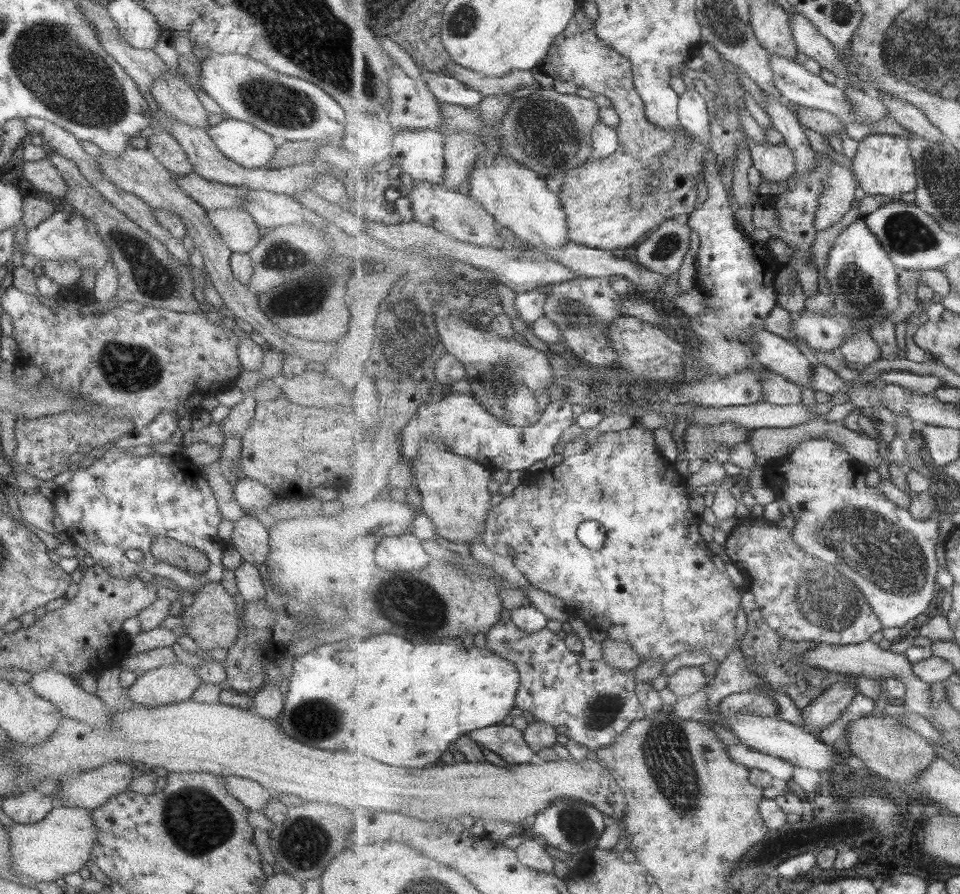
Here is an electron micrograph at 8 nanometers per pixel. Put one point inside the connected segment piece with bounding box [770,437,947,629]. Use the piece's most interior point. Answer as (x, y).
(892, 556)

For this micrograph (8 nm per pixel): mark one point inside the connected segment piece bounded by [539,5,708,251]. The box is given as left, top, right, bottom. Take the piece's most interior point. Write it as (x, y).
(610, 206)

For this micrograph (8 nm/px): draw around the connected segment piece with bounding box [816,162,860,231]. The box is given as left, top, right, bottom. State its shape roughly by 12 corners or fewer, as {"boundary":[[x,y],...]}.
{"boundary":[[831,164],[817,213],[818,231],[852,210],[860,183]]}

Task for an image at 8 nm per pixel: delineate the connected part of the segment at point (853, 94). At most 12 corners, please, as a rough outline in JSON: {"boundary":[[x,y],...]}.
{"boundary":[[844,86],[856,122],[880,122],[892,116],[882,98]]}

